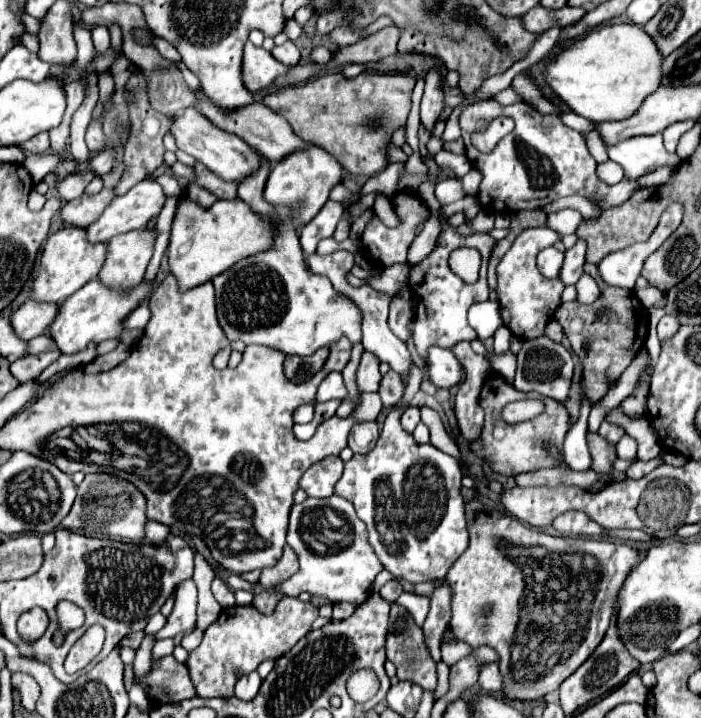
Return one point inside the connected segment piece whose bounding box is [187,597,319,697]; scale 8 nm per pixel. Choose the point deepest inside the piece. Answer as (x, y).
(241, 639)

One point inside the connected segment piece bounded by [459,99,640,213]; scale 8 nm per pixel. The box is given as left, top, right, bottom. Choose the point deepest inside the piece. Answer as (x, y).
(541, 159)

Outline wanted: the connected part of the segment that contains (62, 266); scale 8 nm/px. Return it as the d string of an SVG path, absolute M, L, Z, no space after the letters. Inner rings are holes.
M63 227L61 231L49 235L43 243L41 265L37 277L33 279L31 299L39 303L63 303L75 291L79 291L85 283L97 277L105 259L105 243L91 245L85 237L85 229L79 227Z

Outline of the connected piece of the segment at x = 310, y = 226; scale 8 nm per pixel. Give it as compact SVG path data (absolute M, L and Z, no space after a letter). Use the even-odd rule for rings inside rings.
M327 201L321 211L303 227L301 231L301 247L307 255L317 249L317 243L325 237L331 237L339 219L343 215L343 205L337 201Z

